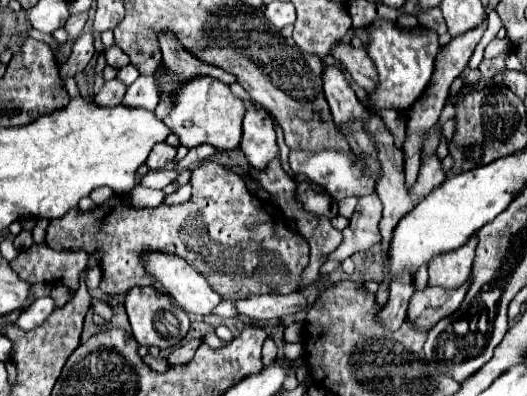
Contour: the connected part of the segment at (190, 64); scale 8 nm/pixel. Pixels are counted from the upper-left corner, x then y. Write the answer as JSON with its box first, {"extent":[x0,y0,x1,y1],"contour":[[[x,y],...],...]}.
{"extent":[154,32,236,120],"contour":[[[160,32],[160,50],[162,50],[162,60],[164,60],[164,70],[166,74],[162,76],[162,88],[166,92],[166,100],[161,100],[155,108],[154,113],[160,120],[166,118],[166,114],[172,109],[172,90],[184,82],[190,80],[194,76],[206,74],[212,78],[218,78],[226,84],[234,82],[236,78],[228,72],[224,72],[218,66],[212,64],[204,64],[202,60],[196,60],[196,56],[192,56],[192,52],[180,48],[180,40],[176,40],[176,36],[172,36],[172,32]]]}

